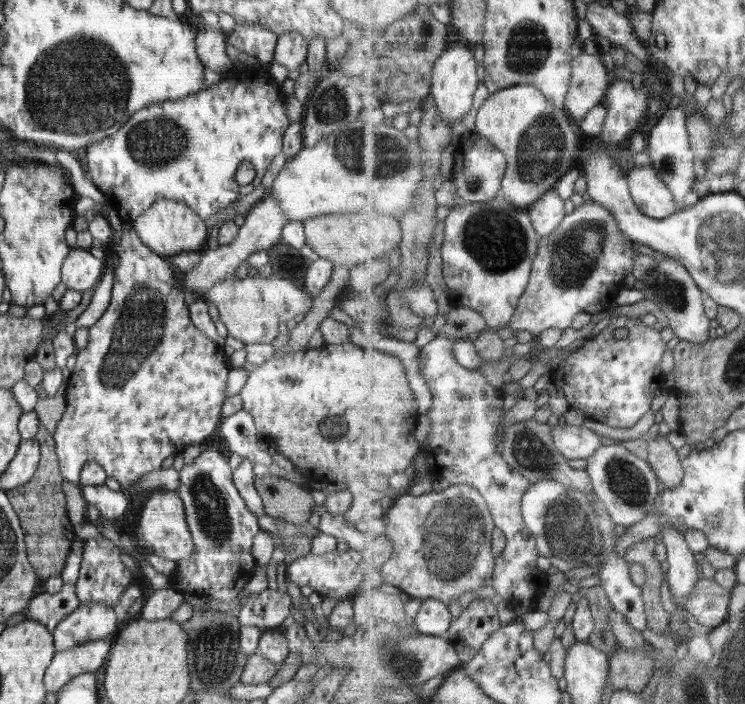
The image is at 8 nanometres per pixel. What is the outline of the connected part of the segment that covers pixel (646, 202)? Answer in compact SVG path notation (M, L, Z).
M653 166L635 168L629 174L629 179L634 198L646 214L663 219L680 211L676 193Z

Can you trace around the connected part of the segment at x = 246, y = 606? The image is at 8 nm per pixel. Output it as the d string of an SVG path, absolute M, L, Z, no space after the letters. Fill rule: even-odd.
M266 589L249 595L239 610L239 624L265 629L281 629L285 618L290 616L292 597L286 592Z

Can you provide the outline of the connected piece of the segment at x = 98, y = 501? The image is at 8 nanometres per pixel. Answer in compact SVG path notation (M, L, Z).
M88 485L81 487L86 504L96 507L112 523L127 513L129 500L122 491L114 492L107 485Z

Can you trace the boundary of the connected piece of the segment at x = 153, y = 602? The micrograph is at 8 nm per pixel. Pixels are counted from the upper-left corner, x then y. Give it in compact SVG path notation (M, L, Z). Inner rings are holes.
M172 588L153 590L146 597L146 603L141 610L141 618L149 621L170 619L172 612L185 600L184 595Z

